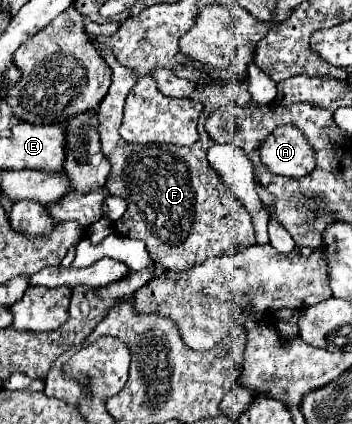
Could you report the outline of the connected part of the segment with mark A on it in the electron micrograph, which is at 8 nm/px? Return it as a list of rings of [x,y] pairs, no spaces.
[[[296,126],[278,128],[260,148],[262,162],[282,176],[306,176],[314,168],[314,150]]]

